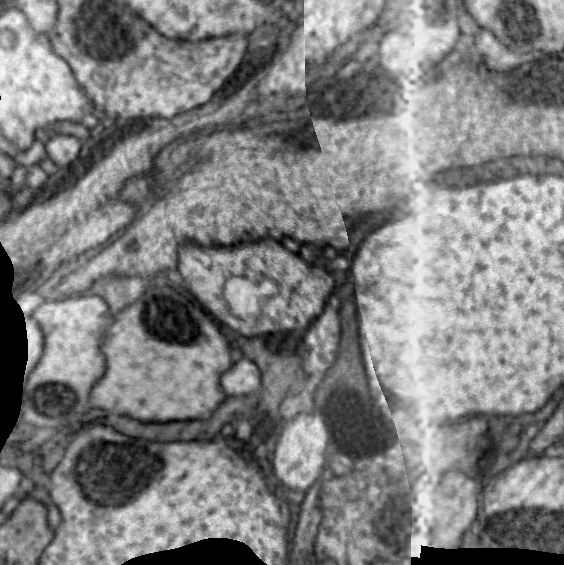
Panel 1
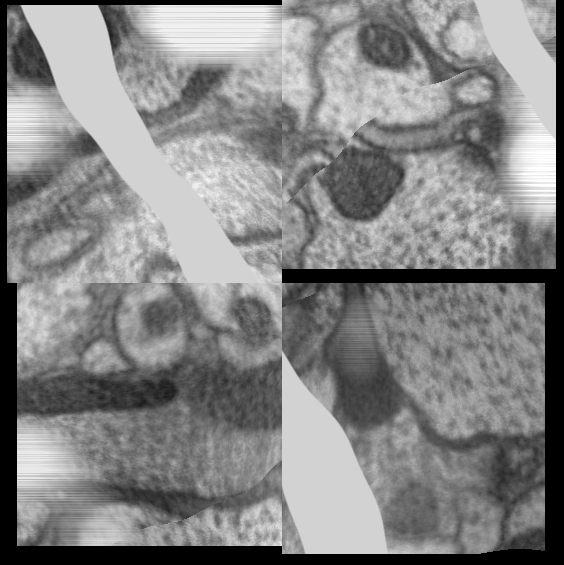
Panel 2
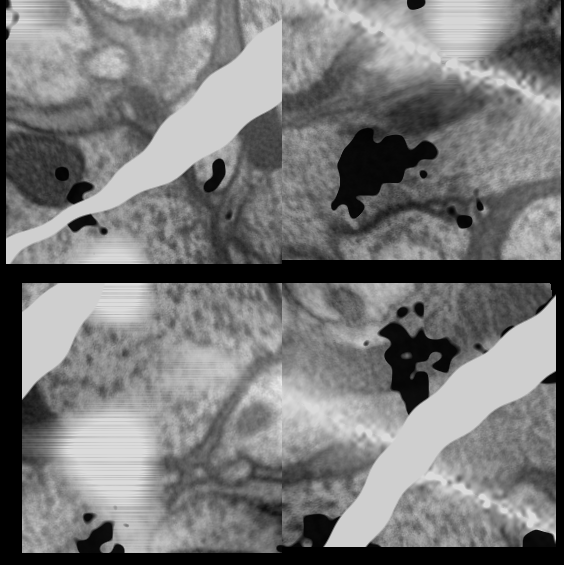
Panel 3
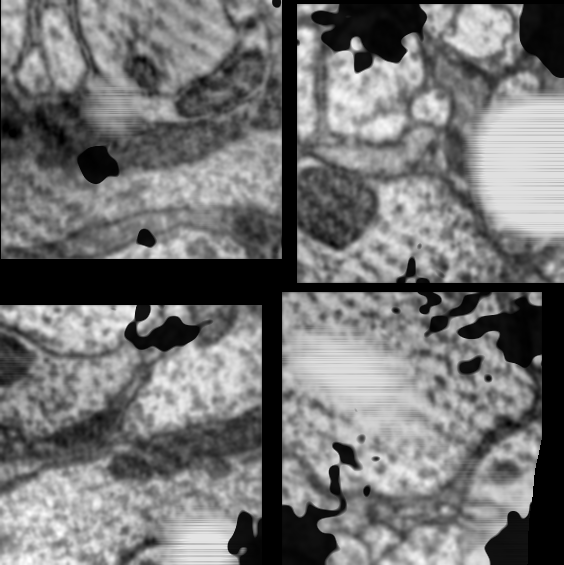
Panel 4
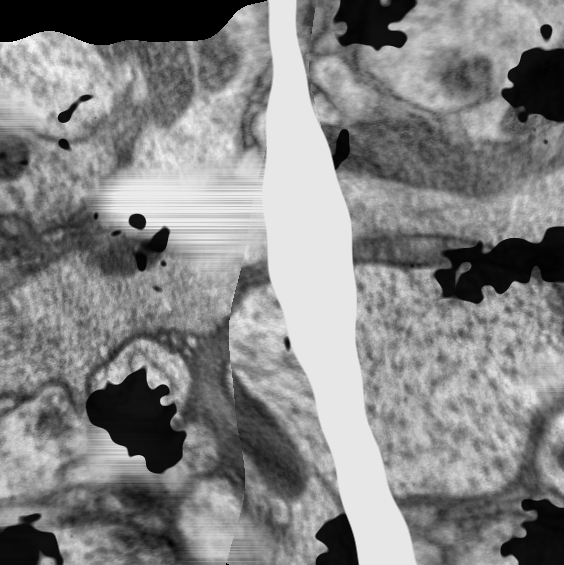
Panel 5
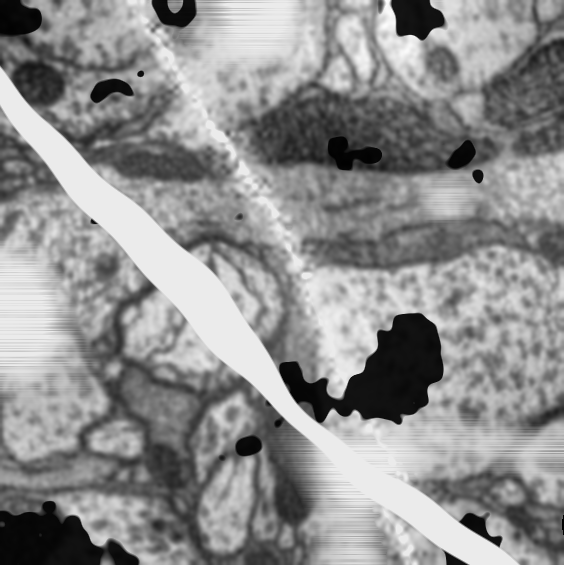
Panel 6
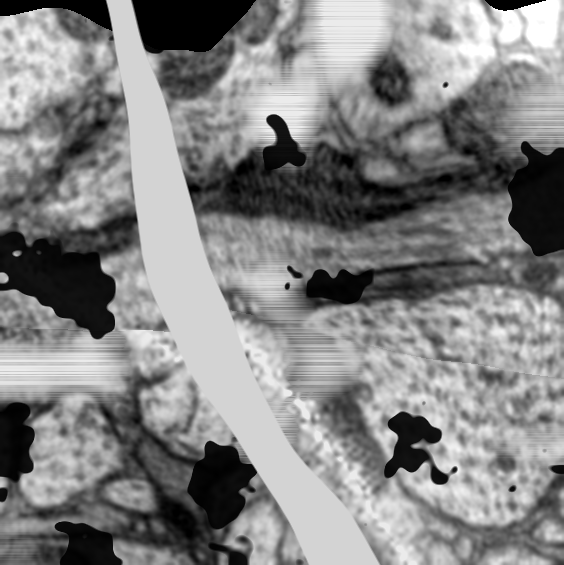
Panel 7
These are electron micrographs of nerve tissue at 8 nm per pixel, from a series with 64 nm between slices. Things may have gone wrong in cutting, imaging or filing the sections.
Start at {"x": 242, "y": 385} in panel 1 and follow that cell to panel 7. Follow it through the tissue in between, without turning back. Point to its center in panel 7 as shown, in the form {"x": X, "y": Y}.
{"x": 131, "y": 494}

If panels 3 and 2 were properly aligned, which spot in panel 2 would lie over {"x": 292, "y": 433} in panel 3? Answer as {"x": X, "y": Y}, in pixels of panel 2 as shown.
{"x": 148, "y": 461}

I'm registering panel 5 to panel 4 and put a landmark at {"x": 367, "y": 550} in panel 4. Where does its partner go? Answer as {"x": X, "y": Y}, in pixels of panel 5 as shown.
{"x": 443, "y": 554}

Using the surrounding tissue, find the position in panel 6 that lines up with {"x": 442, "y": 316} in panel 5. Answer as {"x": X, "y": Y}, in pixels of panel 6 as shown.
{"x": 445, "y": 314}

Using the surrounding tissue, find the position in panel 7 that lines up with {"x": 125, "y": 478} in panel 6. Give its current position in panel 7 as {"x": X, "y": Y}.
{"x": 145, "y": 531}

